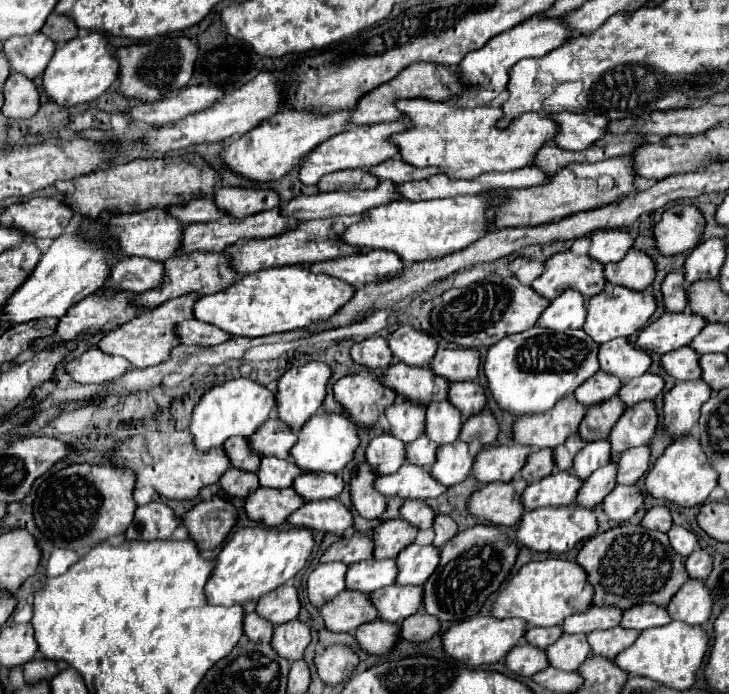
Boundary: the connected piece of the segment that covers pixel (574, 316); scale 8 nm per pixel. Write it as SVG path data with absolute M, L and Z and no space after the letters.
M563 291L549 303L537 323L551 331L581 329L585 323L585 297L577 291Z

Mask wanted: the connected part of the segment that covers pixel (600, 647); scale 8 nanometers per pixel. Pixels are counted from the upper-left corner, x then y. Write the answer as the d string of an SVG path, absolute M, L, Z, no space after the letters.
M613 627L613 629L605 629L605 631L591 631L587 635L587 641L591 645L593 655L613 661L617 657L617 653L621 653L623 649L627 649L635 643L637 635L639 635L637 631Z

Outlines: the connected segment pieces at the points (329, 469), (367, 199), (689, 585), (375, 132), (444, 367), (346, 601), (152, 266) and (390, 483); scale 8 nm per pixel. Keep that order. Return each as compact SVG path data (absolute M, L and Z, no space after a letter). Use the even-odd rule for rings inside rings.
M337 413L313 415L299 431L299 439L291 449L291 459L303 473L339 473L351 459L359 445L355 423Z
M381 181L379 187L369 189L369 191L355 189L355 191L319 193L313 197L295 197L287 205L283 203L281 211L287 217L309 221L309 219L327 219L327 217L337 217L337 215L365 213L397 199L399 199L397 183Z
M689 579L669 601L667 613L673 621L683 621L687 625L701 625L711 615L711 593L703 581Z
M395 121L395 123L377 123L377 125L355 125L349 131L343 131L327 141L323 141L319 147L307 155L301 167L301 181L305 185L317 185L319 179L327 173L341 171L341 169L353 169L353 167L375 167L387 159L393 159L399 155L399 147L391 143L391 135L405 131L407 123Z
M441 349L435 353L429 369L451 383L473 381L479 373L479 353L477 349Z
M341 591L335 599L319 609L325 627L333 633L353 633L359 625L369 623L377 617L369 595L359 591Z
M121 259L113 269L111 277L105 283L107 289L135 291L145 293L159 287L165 279L165 267L159 261L151 259Z
M405 463L397 473L379 475L375 479L375 489L383 497L401 497L401 499L417 499L425 501L431 497L439 497L445 487L435 483L435 479L423 467Z

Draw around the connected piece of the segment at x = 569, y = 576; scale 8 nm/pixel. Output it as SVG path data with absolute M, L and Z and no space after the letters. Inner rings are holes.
M565 559L531 561L509 579L505 589L499 591L491 615L495 619L517 617L531 627L553 627L561 625L563 619L569 615L585 613L591 607L591 597L593 587L589 585L587 575L577 563Z

